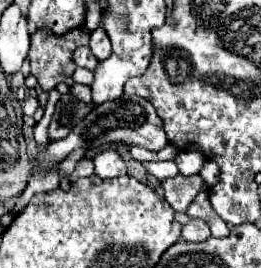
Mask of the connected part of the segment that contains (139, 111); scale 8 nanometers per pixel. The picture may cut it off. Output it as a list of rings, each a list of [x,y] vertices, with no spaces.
[[[121,95],[119,99],[107,101],[107,103],[99,105],[95,111],[91,111],[79,125],[75,125],[71,129],[71,133],[65,139],[53,141],[47,149],[39,151],[37,163],[53,165],[53,171],[47,177],[39,177],[37,173],[33,173],[23,195],[35,195],[35,189],[47,189],[47,191],[55,189],[57,187],[57,163],[63,161],[73,149],[99,147],[99,145],[111,143],[111,141],[123,141],[123,143],[139,145],[139,147],[145,147],[149,151],[161,151],[169,143],[167,135],[165,135],[165,129],[163,129],[163,121],[155,113],[155,107],[139,95]]]

